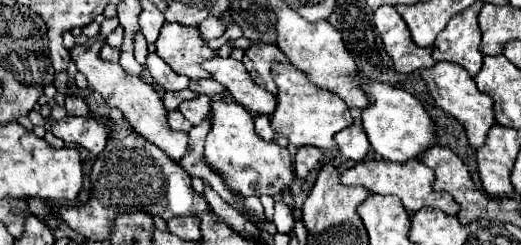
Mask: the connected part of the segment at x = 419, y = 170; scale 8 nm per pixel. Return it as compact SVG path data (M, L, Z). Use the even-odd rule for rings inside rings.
M363 160L363 162L357 162L355 166L347 168L341 174L341 182L345 186L363 186L369 192L375 192L375 194L393 194L393 196L397 196L403 202L403 206L405 206L405 210L409 214L429 206L429 208L441 208L445 214L455 216L457 210L459 210L457 202L447 192L433 192L433 188L431 188L433 180L435 180L433 170L429 170L425 164L421 164L417 160L409 160L409 162Z

